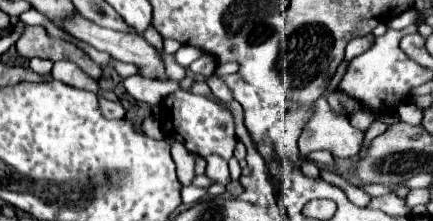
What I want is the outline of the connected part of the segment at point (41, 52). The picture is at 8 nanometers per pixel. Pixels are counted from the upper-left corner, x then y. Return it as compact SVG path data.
M26 26L22 38L16 44L18 54L24 58L48 58L48 60L70 60L74 64L78 64L90 78L94 80L102 80L104 70L94 64L90 60L90 56L86 52L82 52L78 46L62 40L62 38L54 38L46 32L44 26Z

